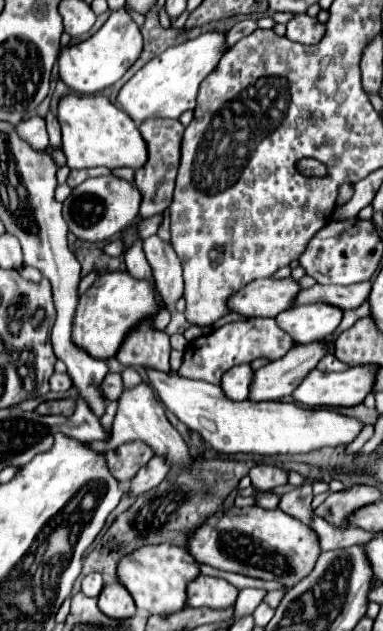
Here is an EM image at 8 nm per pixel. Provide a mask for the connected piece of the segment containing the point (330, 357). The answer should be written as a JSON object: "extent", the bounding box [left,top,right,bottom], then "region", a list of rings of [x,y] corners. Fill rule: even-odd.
{"extent":[317,354,351,372],"region":[[[327,354],[317,365],[317,369],[323,372],[345,371],[350,368],[351,366],[339,361],[333,354]]]}

